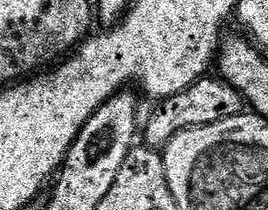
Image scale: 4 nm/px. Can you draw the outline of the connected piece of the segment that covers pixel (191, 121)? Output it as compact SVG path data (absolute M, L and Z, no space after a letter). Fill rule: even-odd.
M208 74L193 86L181 90L181 94L170 96L169 99L156 103L151 117L146 117L141 128L141 136L146 147L162 150L181 130L213 126L213 122L225 122L225 118L237 118L244 115L245 101L243 95L233 86L229 86L222 78Z

